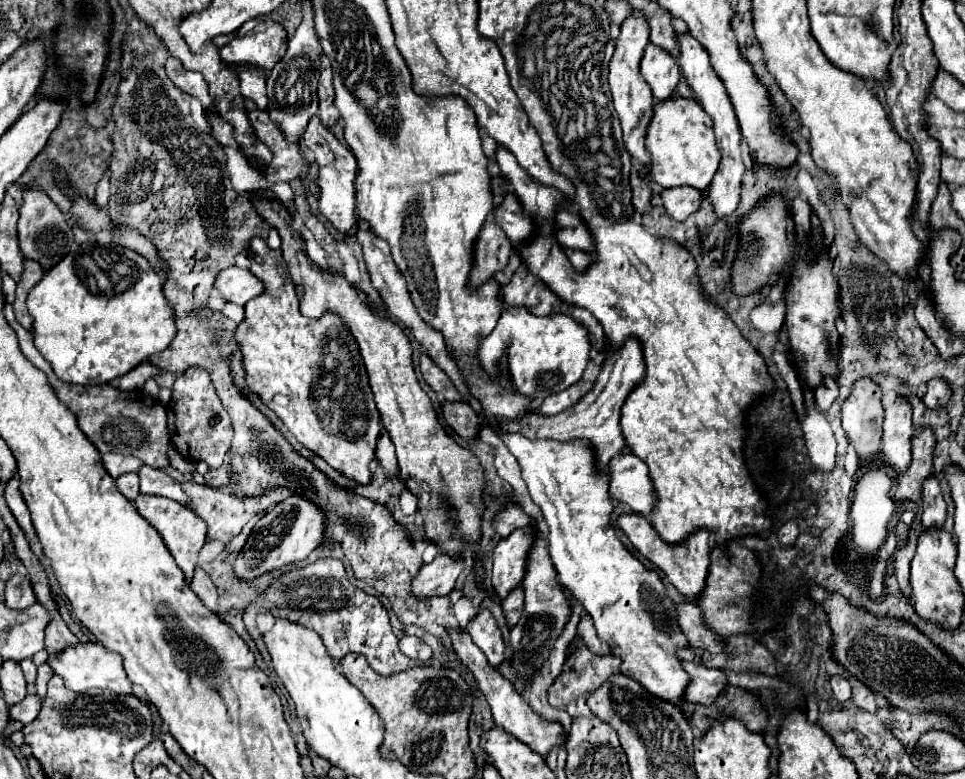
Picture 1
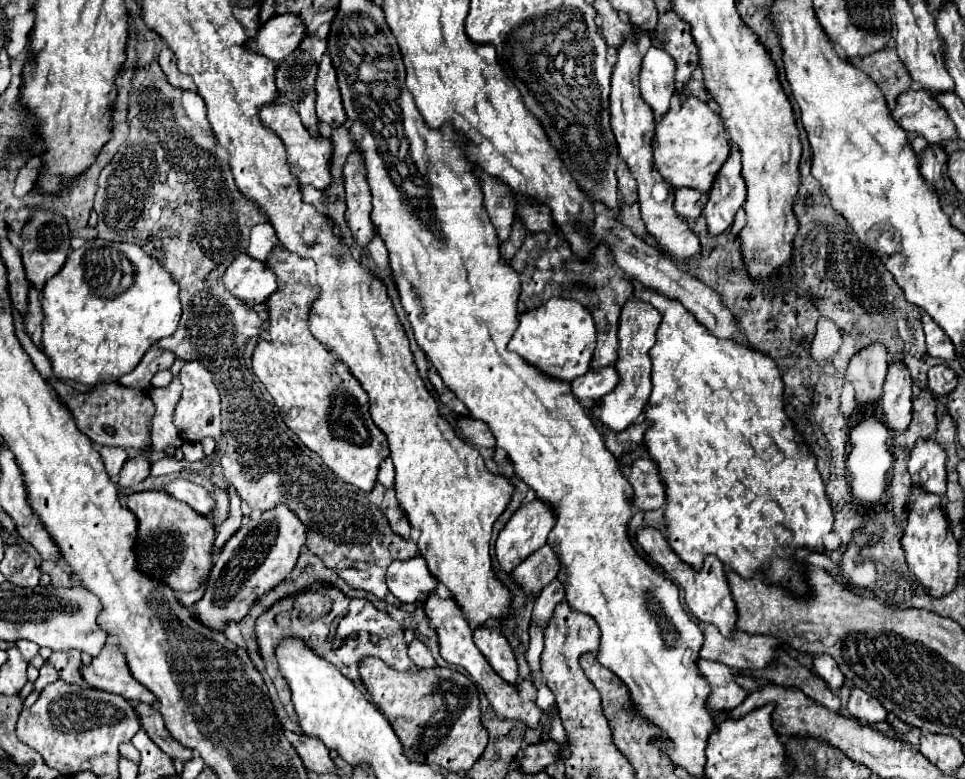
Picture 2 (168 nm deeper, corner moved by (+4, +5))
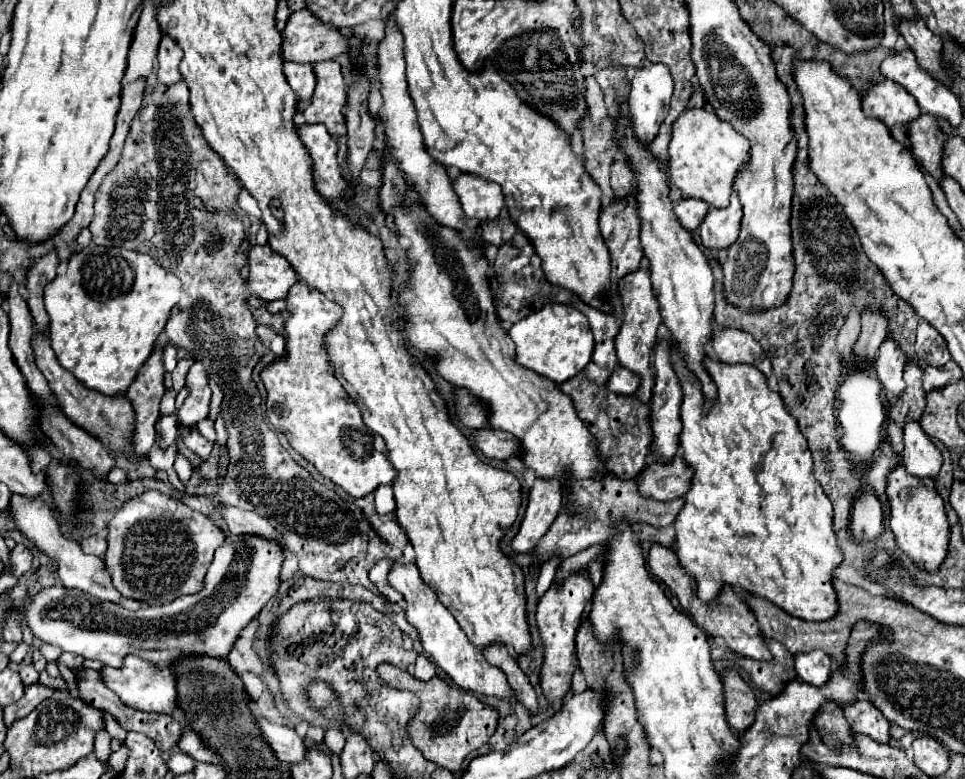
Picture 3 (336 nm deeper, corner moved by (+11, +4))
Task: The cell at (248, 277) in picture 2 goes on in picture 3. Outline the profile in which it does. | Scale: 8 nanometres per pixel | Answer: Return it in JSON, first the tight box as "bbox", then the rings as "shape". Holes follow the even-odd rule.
{"bbox":[247,245,299,301],"shape":[[[269,245],[251,249],[247,285],[257,291],[257,297],[263,301],[285,299],[297,281],[299,275],[289,261],[283,255],[277,255]]]}

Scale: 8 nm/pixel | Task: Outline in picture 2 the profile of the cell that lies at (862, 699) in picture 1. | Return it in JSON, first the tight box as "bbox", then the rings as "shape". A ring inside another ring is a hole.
{"bbox":[848,688,886,724],"shape":[[[860,688],[852,690],[850,700],[848,700],[848,710],[862,724],[876,724],[876,722],[886,720],[886,710],[880,706],[880,702],[876,702],[876,698],[872,698]]]}

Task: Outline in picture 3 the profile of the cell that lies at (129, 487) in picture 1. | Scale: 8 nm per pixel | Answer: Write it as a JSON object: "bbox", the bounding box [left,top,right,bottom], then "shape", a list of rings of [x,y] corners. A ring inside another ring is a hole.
{"bbox":[129,345,165,457],"shape":[[[163,345],[153,349],[153,355],[141,367],[139,379],[129,387],[129,401],[135,411],[137,439],[133,441],[133,451],[139,457],[145,457],[151,445],[155,443],[155,421],[159,417],[159,403],[165,393],[163,387]]]}

